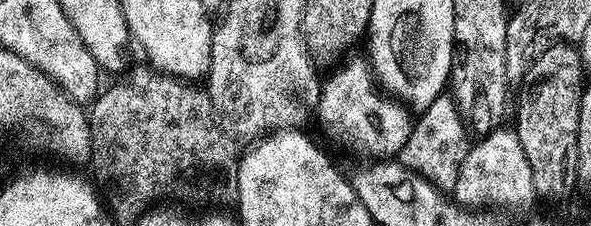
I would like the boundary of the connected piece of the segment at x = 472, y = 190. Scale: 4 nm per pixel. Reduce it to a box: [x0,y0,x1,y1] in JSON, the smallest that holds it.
[453,128,536,208]

